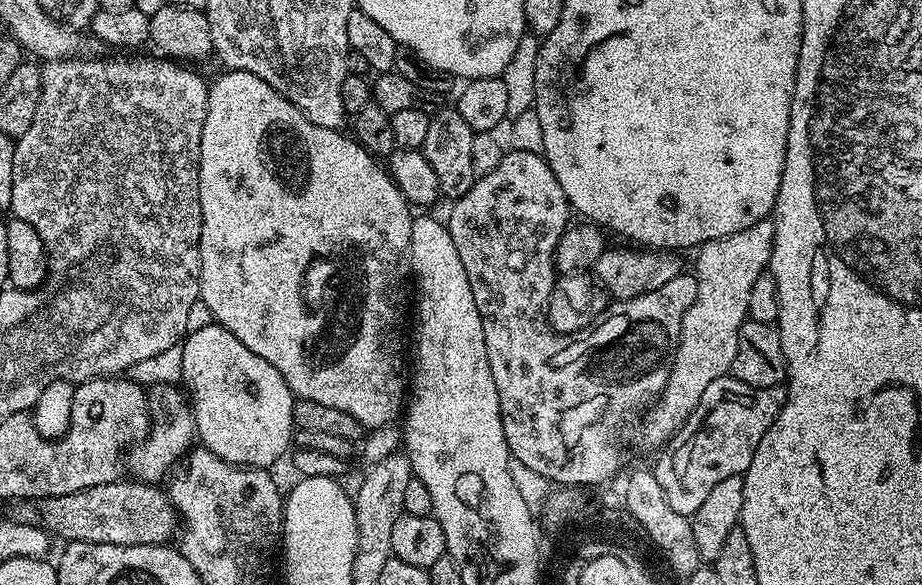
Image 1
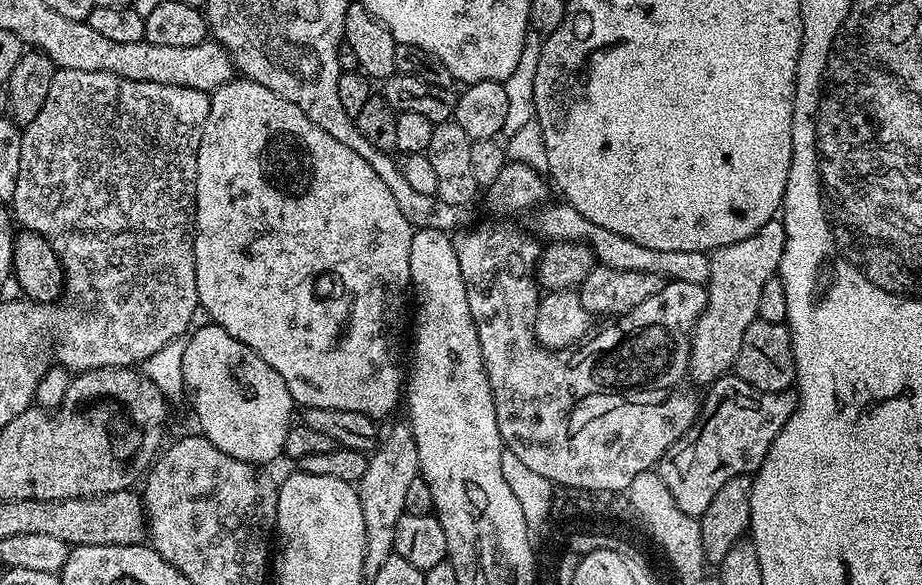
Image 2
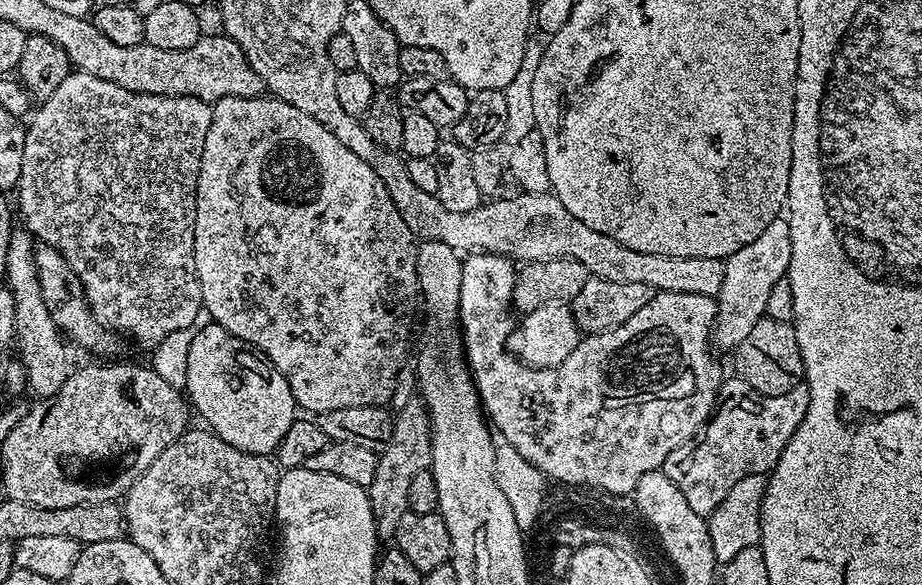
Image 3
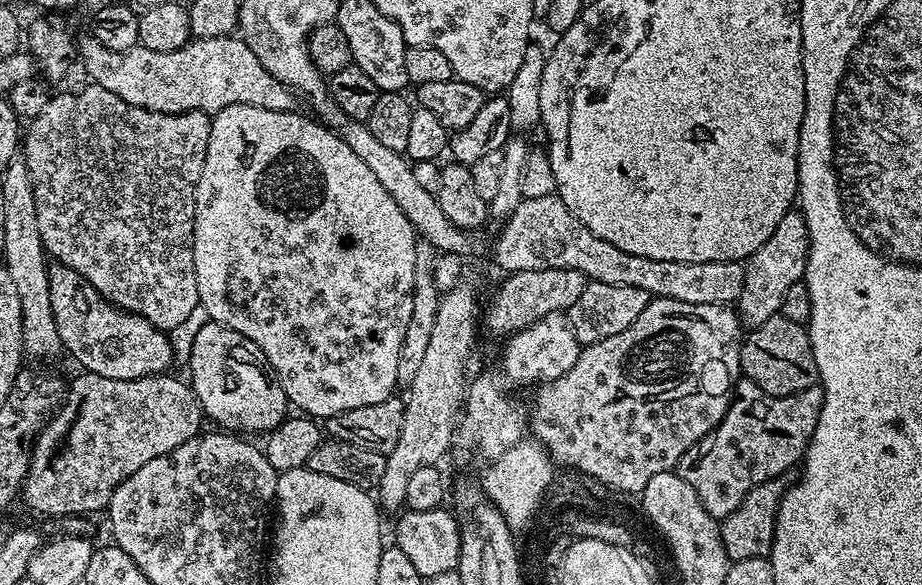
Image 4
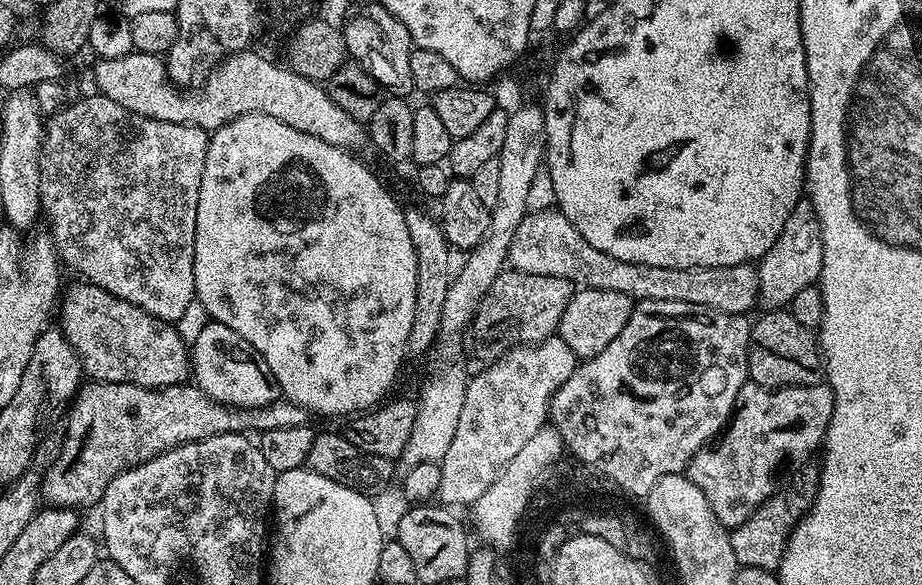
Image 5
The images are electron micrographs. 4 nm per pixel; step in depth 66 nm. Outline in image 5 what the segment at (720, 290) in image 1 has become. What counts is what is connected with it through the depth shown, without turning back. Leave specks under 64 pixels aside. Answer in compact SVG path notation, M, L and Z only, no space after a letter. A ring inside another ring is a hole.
M801 198L798 206L793 210L792 217L786 222L782 234L766 250L760 261L756 273L760 287L759 307L764 310L780 310L791 305L794 294L806 286L816 284L822 270L822 238L820 237L820 223L812 201Z

